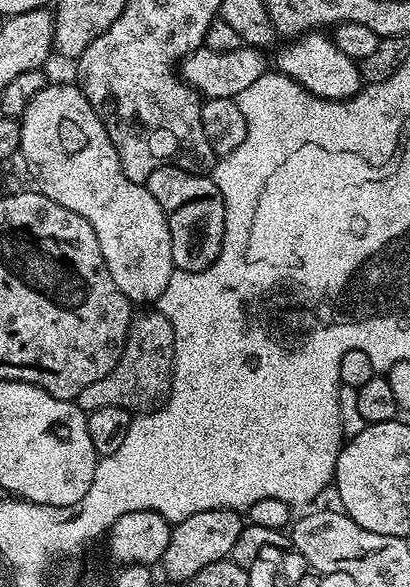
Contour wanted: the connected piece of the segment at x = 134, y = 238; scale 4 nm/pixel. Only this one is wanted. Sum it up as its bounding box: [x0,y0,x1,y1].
[19,84,175,304]

